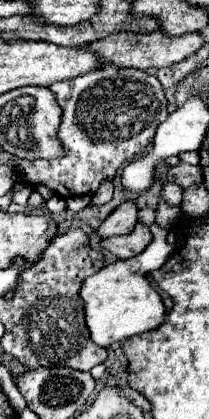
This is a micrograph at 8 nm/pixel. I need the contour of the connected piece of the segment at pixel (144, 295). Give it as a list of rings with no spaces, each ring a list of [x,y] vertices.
[[[153,225],[151,229],[153,241],[145,247],[145,251],[103,267],[99,273],[87,277],[81,285],[79,295],[85,303],[85,323],[89,327],[91,341],[99,347],[109,347],[115,341],[125,341],[133,335],[153,331],[165,321],[165,305],[145,275],[153,269],[159,269],[175,251],[175,247],[167,241],[167,229],[159,225]]]

